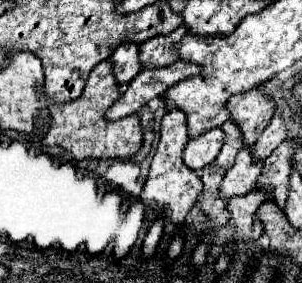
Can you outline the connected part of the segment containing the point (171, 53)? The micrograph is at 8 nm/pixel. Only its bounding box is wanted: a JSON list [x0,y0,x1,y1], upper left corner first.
[141,26,187,68]

